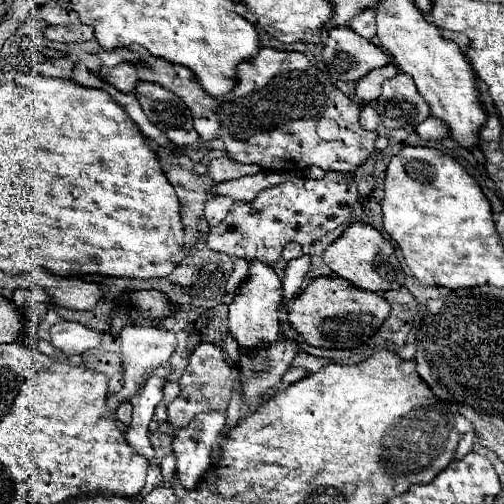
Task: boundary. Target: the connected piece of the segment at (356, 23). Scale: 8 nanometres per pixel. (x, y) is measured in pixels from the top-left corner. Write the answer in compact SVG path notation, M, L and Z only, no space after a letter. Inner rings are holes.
M369 7L369 9L361 11L357 17L353 17L353 21L351 21L351 29L355 33L359 33L361 37L369 39L369 41L377 33L377 27L375 27L375 11L377 11L377 7Z

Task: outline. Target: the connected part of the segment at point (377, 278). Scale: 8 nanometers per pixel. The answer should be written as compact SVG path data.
M353 223L345 233L323 251L323 261L333 269L335 275L347 279L353 287L361 287L373 293L399 289L405 283L405 273L399 267L393 245L371 225Z

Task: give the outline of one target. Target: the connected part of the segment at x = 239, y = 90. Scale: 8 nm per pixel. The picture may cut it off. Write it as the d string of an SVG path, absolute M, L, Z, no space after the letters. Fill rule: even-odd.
M131 45L131 47L115 49L115 51L111 51L111 53L107 53L107 51L101 49L97 55L99 55L99 59L101 59L107 67L115 67L115 65L119 65L119 63L129 61L129 63L137 65L137 71L139 71L139 79L141 79L141 81L151 81L151 83L163 85L165 89L177 93L177 95L183 99L183 103L191 109L191 115L193 115L193 127L197 129L199 137L205 139L205 141L215 141L215 139L223 141L223 143L225 143L225 151L227 151L235 161L239 161L239 163L257 163L257 165L261 165L265 171L281 171L281 173L287 171L287 167L291 167L291 169L305 169L305 167L311 167L311 165L317 165L317 167L321 167L321 169L325 169L325 171L349 171L349 173L355 173L355 169L357 169L357 167L359 167L359 165L361 165L361 163L363 163L363 161L365 161L365 159L375 151L375 139L377 139L377 133L373 133L373 131L365 131L365 129L359 127L359 105L353 103L347 95L343 95L343 93L341 93L341 91L331 83L331 77L329 77L325 71L317 69L315 65L311 65L309 59L307 59L303 53L289 53L289 51L277 51L277 49L261 47L259 53L257 53L253 59L243 61L241 65L237 65L235 87L233 87L233 91L229 91L229 93L223 95L223 97L209 97L209 93L205 93L205 91L201 89L201 85L199 85L199 81L197 81L197 77L193 75L191 69L185 69L185 65L175 65L175 63L169 63L169 61L165 61L165 59L153 57L153 55L151 55L145 47L141 47L141 45Z

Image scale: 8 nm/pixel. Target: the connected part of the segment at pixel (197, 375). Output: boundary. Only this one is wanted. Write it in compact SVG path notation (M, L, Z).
M199 343L199 347L191 353L189 365L179 379L181 395L167 405L169 423L175 429L185 427L195 415L203 411L227 411L229 397L231 397L231 385L233 385L233 369L229 367L223 351L211 343Z

